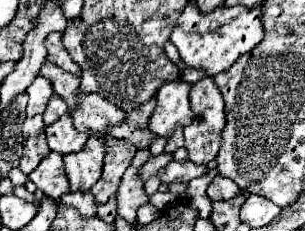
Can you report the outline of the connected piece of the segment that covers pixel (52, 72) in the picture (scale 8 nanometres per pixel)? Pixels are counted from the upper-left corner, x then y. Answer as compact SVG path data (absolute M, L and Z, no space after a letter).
M45 60L45 64L41 66L39 74L41 74L43 78L47 78L47 80L53 84L53 90L55 90L55 94L63 96L69 108L75 108L75 106L77 106L75 92L77 92L77 86L79 86L79 78L77 78L75 74L63 72L61 68L53 66L49 60Z

